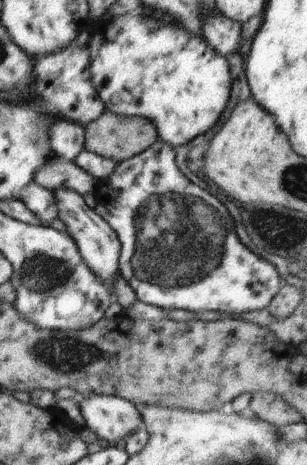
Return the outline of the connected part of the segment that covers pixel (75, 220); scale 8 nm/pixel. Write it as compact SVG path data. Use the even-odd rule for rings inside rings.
M58 187L52 190L58 209L58 217L66 225L66 230L74 239L84 262L100 277L111 290L113 280L119 272L120 241L112 227L92 208L86 205L84 197L75 190Z

